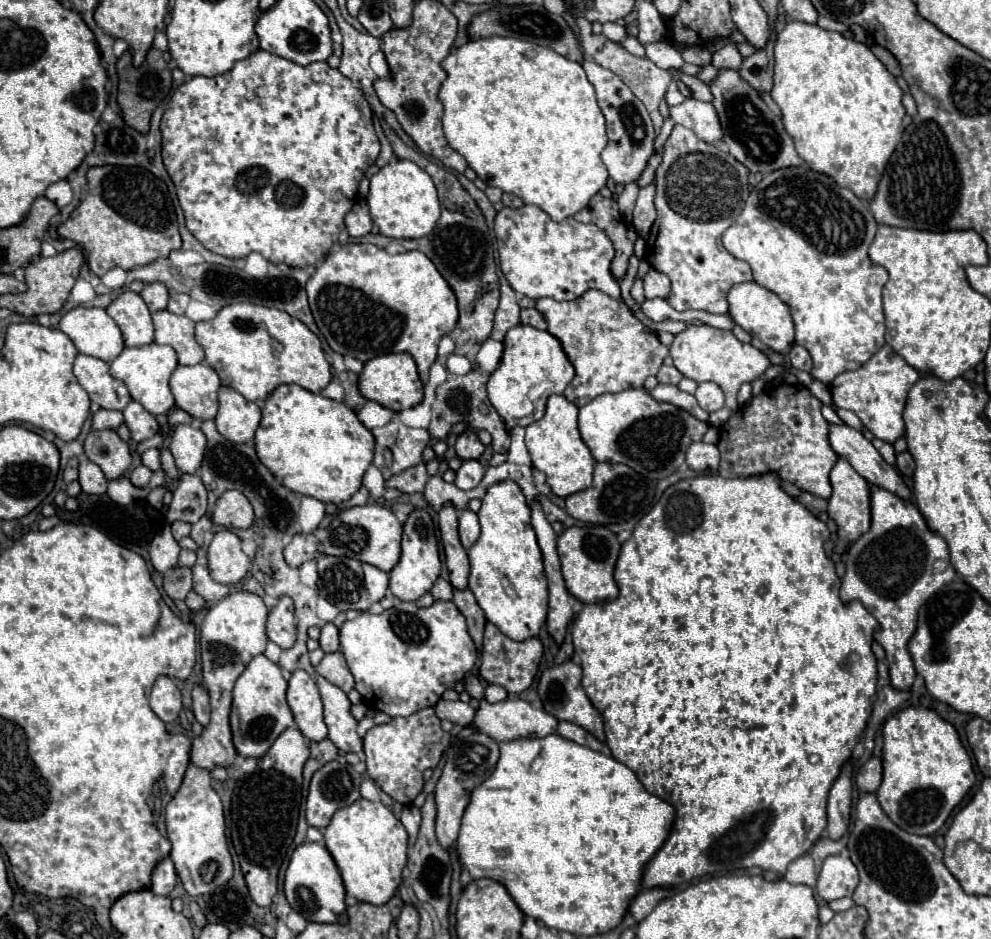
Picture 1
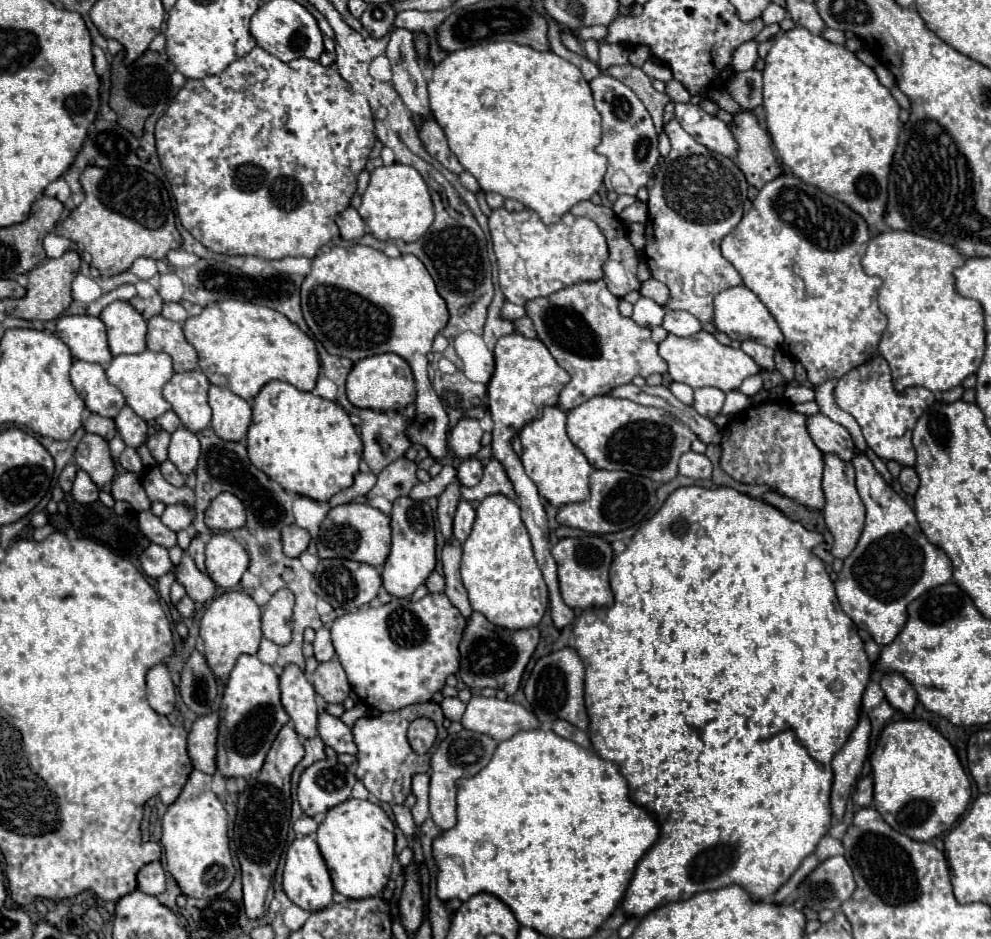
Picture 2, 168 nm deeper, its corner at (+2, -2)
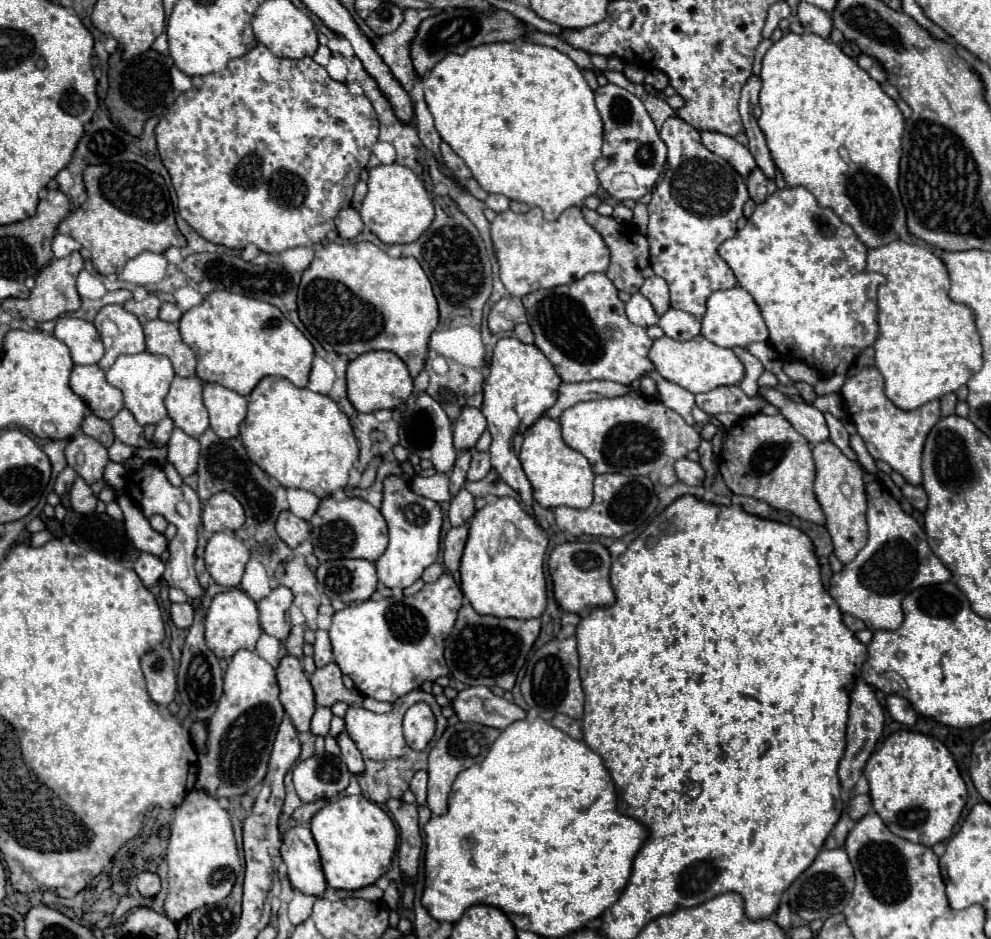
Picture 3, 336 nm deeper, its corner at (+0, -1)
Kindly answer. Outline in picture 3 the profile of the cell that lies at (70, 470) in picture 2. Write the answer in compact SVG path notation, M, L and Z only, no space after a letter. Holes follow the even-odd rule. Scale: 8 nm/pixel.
M67 466L59 476L57 476L57 480L55 480L55 492L61 496L63 492L69 492L71 490L71 486L73 486L73 482L75 482L75 478L77 478L77 472L71 468L71 466Z

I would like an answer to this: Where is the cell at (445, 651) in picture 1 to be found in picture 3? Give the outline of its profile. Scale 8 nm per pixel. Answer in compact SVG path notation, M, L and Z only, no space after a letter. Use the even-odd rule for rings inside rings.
M443 574L441 580L433 584L425 584L415 596L403 598L403 602L395 602L393 598L383 598L379 602L365 600L355 606L347 606L333 614L333 624L329 628L329 638L333 644L335 662L339 664L341 672L355 682L355 688L379 702L395 702L401 696L421 690L421 684L427 680L437 680L439 676L449 676L449 668L445 664L445 638L451 634L457 614L463 606L461 588L453 582L453 576Z

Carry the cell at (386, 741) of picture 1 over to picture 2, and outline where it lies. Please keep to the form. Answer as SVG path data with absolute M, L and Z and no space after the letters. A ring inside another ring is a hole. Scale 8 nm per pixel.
M427 701L421 705L409 705L407 709L391 711L391 713L381 713L379 717L361 717L353 725L353 739L359 749L357 753L357 779L367 787L367 791L383 803L403 803L405 797L411 793L411 777L417 773L427 773L429 771L429 759L431 753L419 755L411 749L407 741L407 727L413 719L417 717L429 717L433 719L437 728L437 741L447 737L447 729L443 727L443 711L437 703Z

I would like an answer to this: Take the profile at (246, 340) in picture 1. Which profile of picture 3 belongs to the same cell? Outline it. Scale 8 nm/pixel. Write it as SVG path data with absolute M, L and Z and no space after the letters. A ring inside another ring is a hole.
M211 292L199 306L191 308L181 316L179 322L183 342L195 352L197 376L203 382L215 382L225 388L235 390L241 396L249 396L253 388L265 376L283 376L299 388L309 384L309 372L313 364L313 344L303 336L303 332L281 314L281 310L253 300L247 296L237 296L233 292Z

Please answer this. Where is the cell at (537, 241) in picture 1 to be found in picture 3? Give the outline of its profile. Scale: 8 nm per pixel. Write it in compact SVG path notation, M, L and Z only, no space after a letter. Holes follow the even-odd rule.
M541 208L525 214L511 210L499 212L493 220L493 246L501 266L501 282L515 298L523 298L541 288L573 284L591 272L605 272L609 266L609 248L601 234L585 222L579 208L567 208L557 220L543 220Z

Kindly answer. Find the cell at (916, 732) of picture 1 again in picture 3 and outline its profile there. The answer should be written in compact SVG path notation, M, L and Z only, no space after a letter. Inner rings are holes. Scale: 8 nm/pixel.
M897 730L871 754L863 772L869 780L873 810L893 834L925 846L945 842L953 834L965 808L967 786L953 754L941 740L913 730Z

